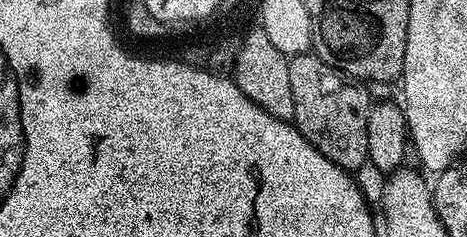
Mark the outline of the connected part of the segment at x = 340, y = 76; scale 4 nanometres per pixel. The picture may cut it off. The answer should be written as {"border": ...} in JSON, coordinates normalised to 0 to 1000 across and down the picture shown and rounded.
{"border":[[[664,215],[623,245],[617,278],[632,477],[625,519],[717,696],[752,730],[764,722],[788,667],[784,519],[790,511],[797,418],[784,384],[786,363],[754,338]]]}

